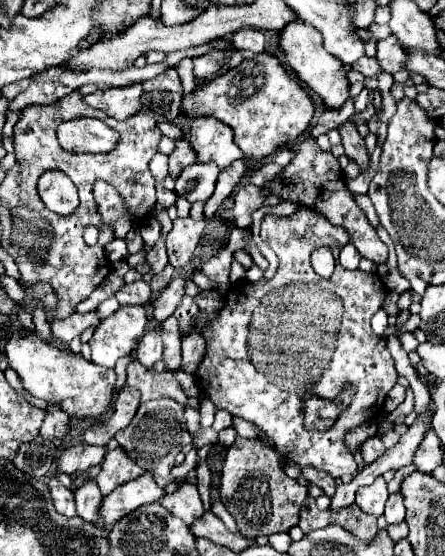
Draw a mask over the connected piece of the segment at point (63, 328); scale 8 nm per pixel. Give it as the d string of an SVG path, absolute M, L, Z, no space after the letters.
M89 312L89 314L71 314L65 320L55 320L51 330L53 334L61 340L61 342L71 342L75 336L79 336L85 328L89 326L97 326L101 322L101 318L97 316L97 312Z

